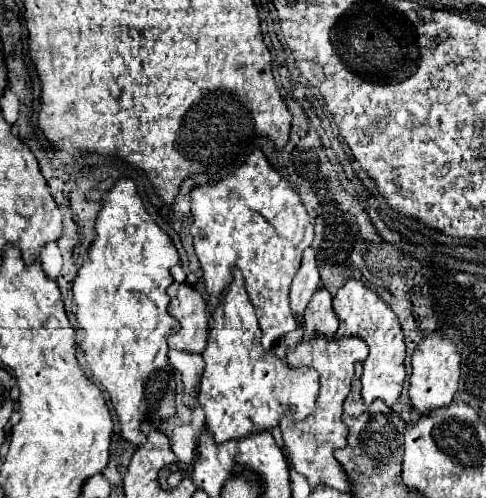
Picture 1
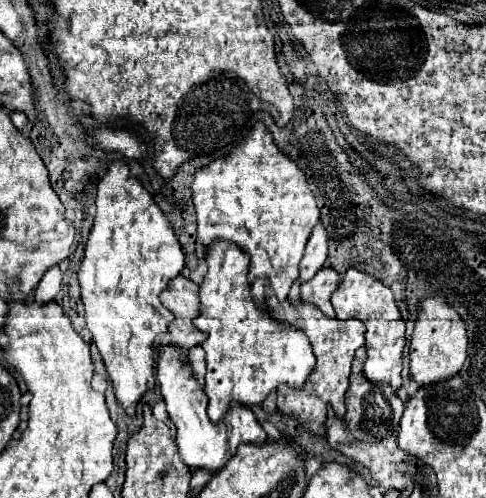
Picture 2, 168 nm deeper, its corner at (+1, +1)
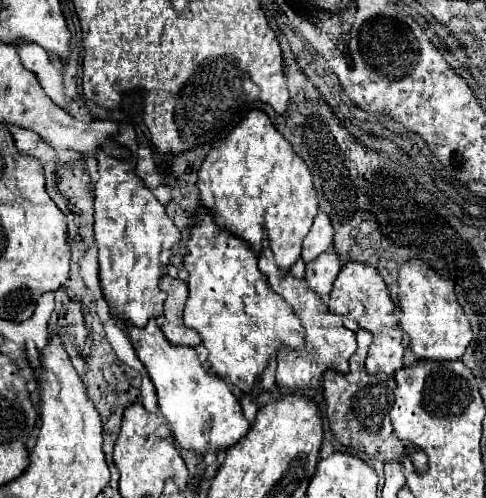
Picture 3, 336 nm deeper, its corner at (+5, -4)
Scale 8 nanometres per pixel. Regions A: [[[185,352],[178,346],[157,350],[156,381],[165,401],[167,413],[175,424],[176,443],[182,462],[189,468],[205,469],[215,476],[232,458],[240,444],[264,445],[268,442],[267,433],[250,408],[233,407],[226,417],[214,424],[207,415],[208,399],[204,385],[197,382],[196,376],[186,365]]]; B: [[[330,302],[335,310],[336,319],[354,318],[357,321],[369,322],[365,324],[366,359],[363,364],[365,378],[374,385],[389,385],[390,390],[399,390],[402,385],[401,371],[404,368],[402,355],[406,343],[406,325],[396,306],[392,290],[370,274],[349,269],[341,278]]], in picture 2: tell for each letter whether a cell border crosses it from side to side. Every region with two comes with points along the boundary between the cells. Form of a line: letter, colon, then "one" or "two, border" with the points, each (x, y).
A: one
B: one

